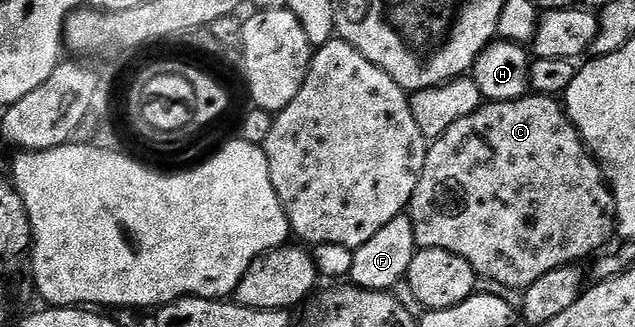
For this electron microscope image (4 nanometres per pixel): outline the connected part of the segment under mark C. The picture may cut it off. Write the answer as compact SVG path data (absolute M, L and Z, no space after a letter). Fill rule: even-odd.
M535 92L513 102L485 101L470 116L462 116L462 120L450 124L450 128L446 128L446 132L442 132L442 136L429 145L422 176L418 176L418 188L414 188L412 203L406 213L414 224L414 240L419 249L446 248L446 252L454 252L454 256L462 256L462 260L471 264L477 276L498 280L501 284L521 291L524 287L534 284L534 280L546 276L546 272L583 263L583 258L591 259L597 252L603 251L605 249L603 246L616 234L614 196L599 164L596 163L596 157L588 151L588 146L580 138L572 121L568 119L568 113L564 111L563 105L555 97Z

